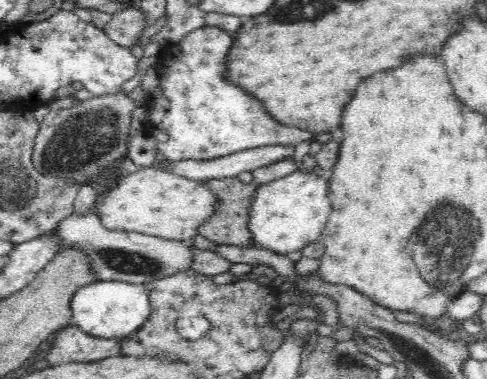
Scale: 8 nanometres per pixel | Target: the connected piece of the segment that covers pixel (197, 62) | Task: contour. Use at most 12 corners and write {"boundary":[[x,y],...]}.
{"boundary":[[231,33],[167,44],[147,99],[159,156],[213,160],[316,137],[226,80]]}

